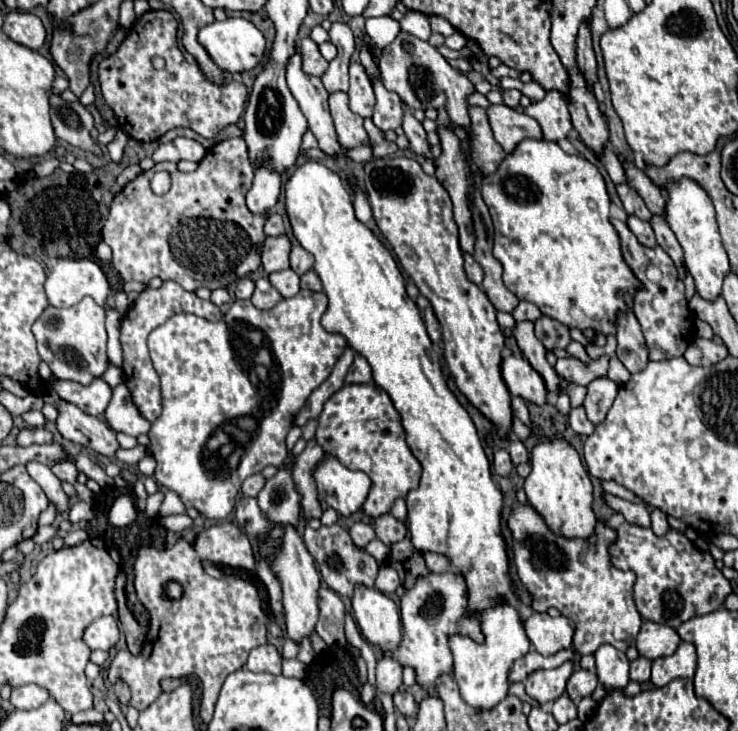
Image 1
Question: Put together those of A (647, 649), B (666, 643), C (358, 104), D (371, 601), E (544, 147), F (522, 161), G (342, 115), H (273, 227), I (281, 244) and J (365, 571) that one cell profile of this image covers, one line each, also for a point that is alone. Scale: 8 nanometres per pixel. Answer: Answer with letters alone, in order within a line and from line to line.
A B
C
D
E F
G
H
I
J

